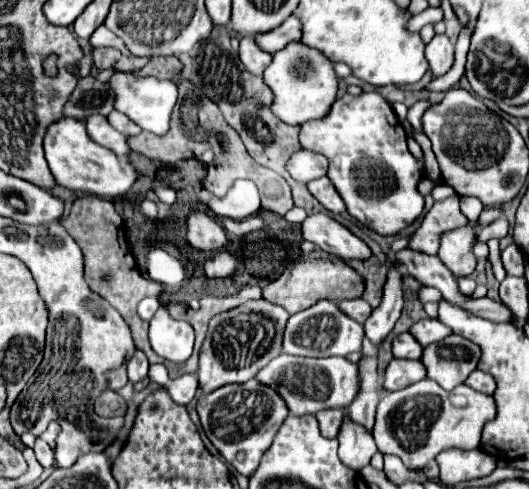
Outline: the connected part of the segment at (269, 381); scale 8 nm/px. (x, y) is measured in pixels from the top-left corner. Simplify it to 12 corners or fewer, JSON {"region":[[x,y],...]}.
{"region":[[280,354],[256,376],[292,414],[348,408],[358,364]]}

